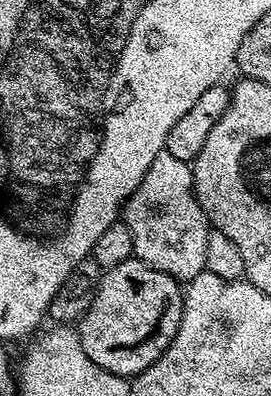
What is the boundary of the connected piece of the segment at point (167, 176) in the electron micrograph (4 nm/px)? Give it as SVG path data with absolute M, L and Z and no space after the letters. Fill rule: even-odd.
M167 152L155 155L155 163L151 163L147 175L143 175L143 183L139 183L137 190L125 203L123 220L133 240L133 256L155 267L155 271L163 271L182 283L188 283L195 275L206 272L207 235L211 226L203 207L193 194L193 170L190 162L175 159L175 155ZM144 233L150 233L149 246L146 249L141 242Z

